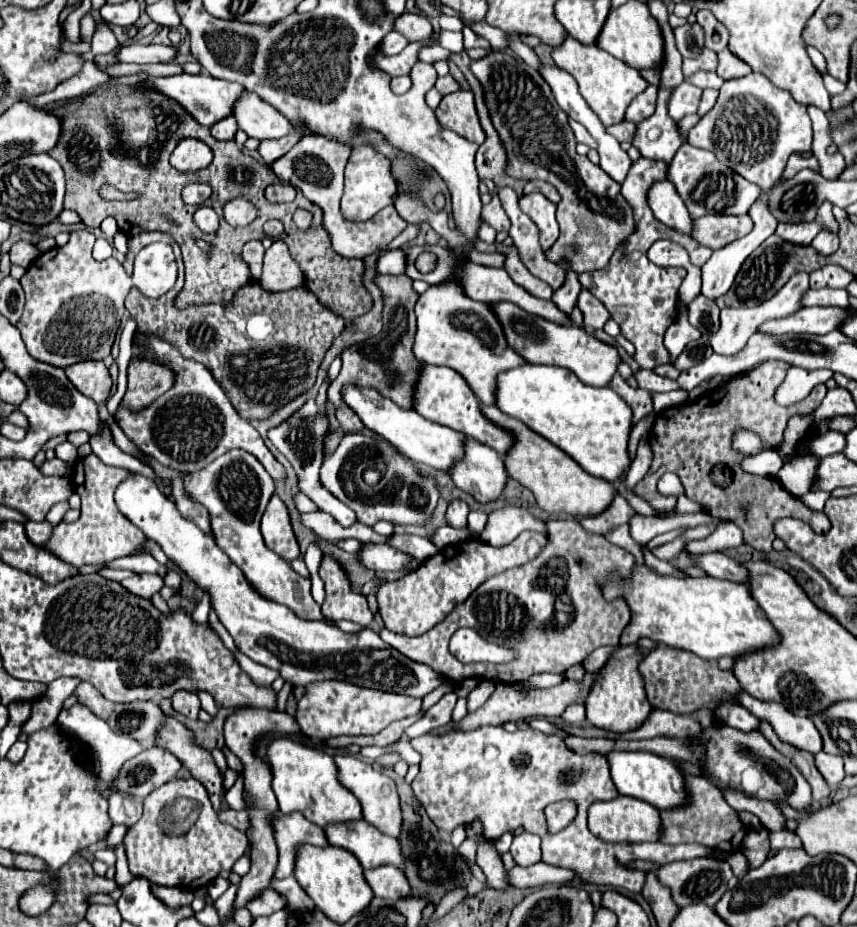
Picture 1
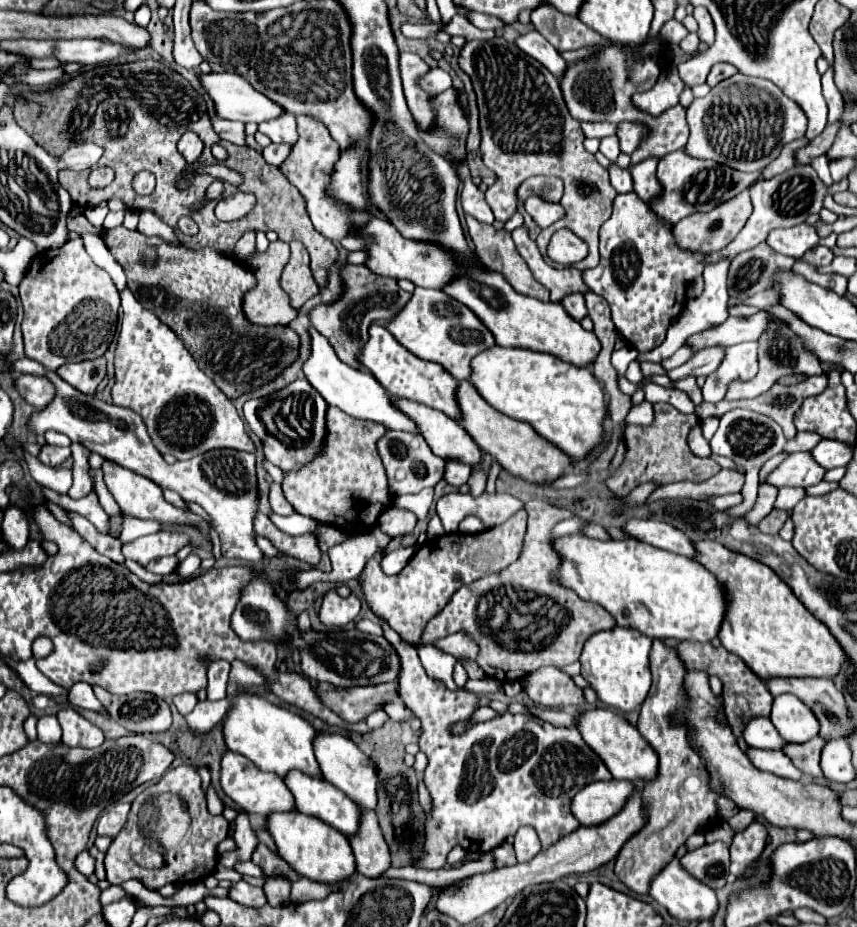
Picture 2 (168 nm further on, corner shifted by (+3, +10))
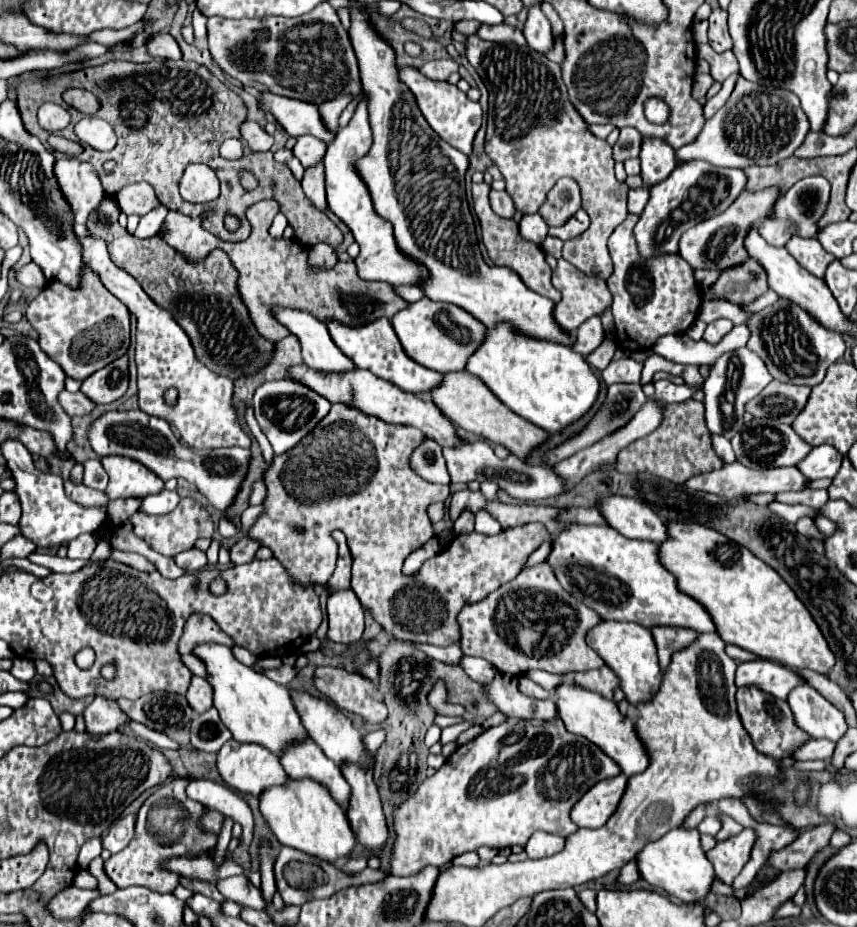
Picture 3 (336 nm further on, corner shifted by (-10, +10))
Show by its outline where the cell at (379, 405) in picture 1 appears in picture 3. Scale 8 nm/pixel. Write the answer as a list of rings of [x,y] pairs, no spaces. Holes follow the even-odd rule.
[[[274,306],[272,316],[294,334],[302,346],[302,358],[308,366],[320,372],[348,372],[354,370],[354,364],[334,346],[326,324],[320,322],[306,310],[292,310]]]

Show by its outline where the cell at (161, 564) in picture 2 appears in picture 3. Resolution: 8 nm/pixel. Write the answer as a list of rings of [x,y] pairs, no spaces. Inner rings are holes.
[[[190,548],[190,550],[182,552],[182,554],[178,554],[174,560],[176,560],[176,564],[178,564],[180,568],[188,570],[190,574],[194,574],[194,572],[198,572],[198,570],[206,568],[206,564],[208,564],[206,552],[198,550],[198,548]]]

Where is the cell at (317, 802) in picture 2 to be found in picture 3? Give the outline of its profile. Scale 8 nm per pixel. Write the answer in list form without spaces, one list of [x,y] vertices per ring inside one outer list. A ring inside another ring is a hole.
[[[306,738],[306,742],[298,742],[298,746],[290,746],[290,750],[282,754],[280,764],[294,780],[308,776],[324,786],[330,786],[328,790],[334,800],[344,808],[348,806],[350,786],[346,784],[340,768],[330,758],[326,758],[322,748],[312,738]]]

